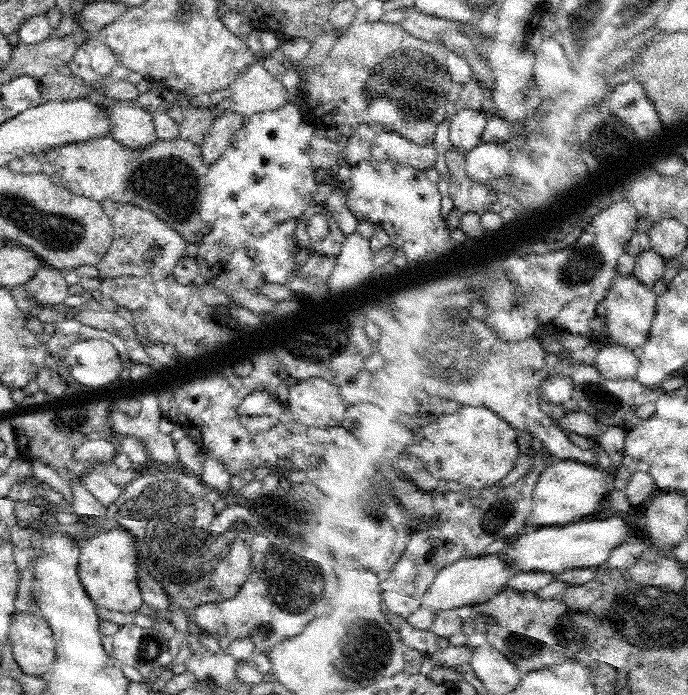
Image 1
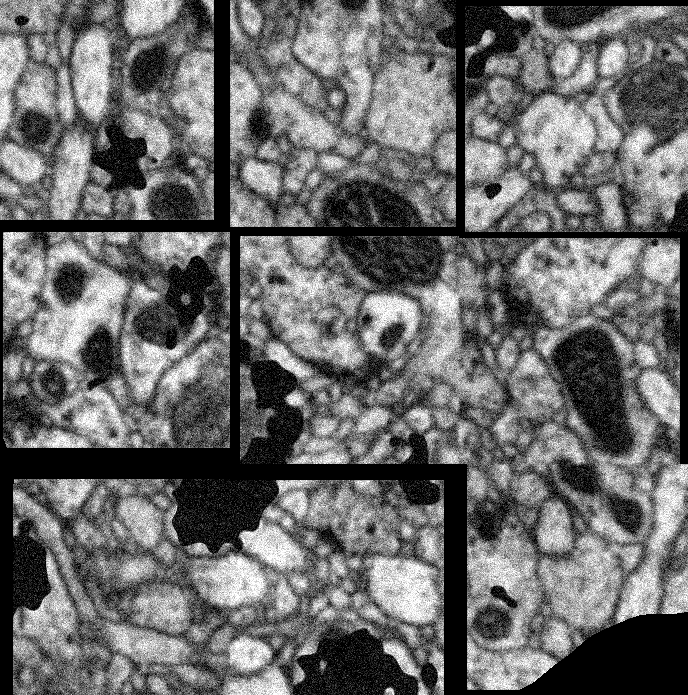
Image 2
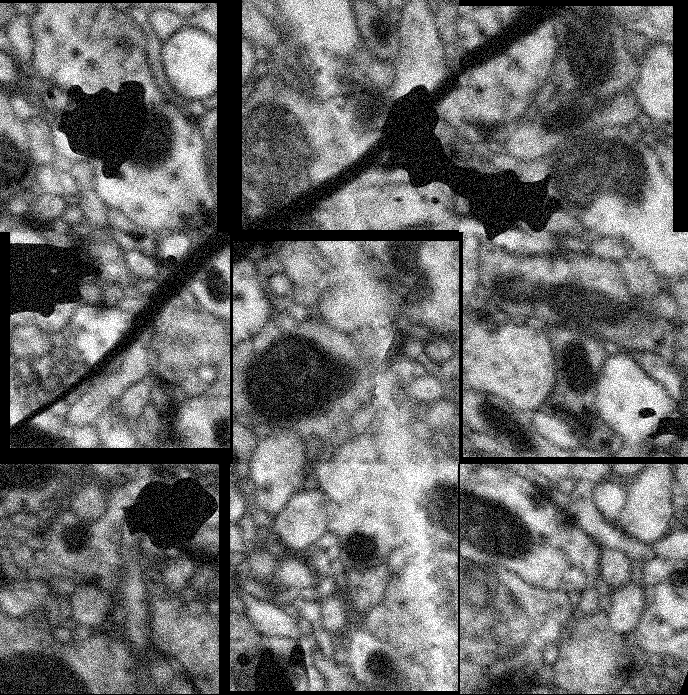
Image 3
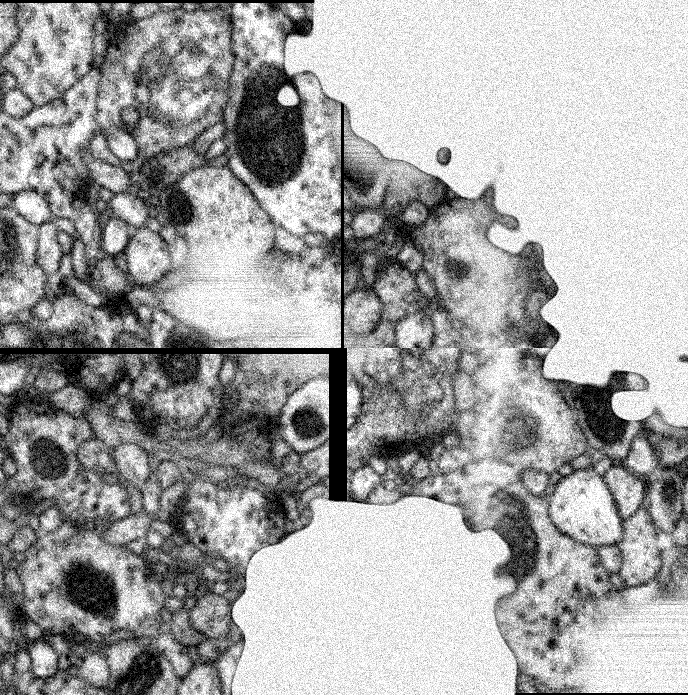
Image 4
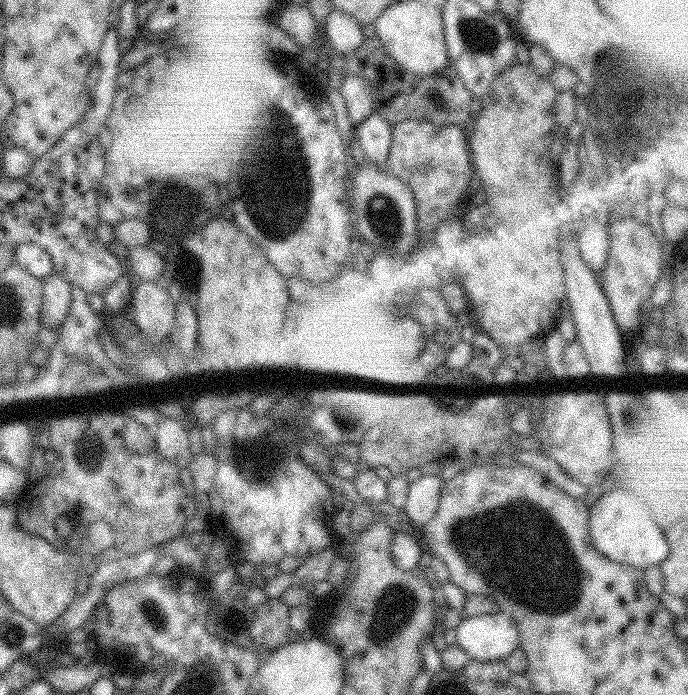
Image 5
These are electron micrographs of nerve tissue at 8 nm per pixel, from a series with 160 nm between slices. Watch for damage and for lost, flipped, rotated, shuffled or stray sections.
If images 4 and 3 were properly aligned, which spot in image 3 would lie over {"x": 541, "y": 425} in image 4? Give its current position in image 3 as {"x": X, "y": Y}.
{"x": 286, "y": 126}

